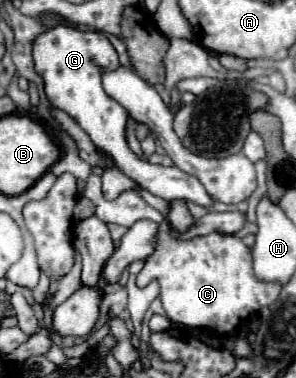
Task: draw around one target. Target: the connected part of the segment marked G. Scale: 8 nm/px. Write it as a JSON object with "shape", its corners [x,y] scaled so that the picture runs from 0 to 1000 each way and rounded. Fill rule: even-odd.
{"shape":[[[206,61],[206,66],[125,93],[125,103],[111,108],[111,167],[118,167],[125,198],[152,220],[152,257],[166,262],[166,272],[179,283],[233,299],[260,320],[260,331],[307,362],[321,389],[334,399],[348,399],[361,415],[382,415],[382,437],[416,463],[429,463],[470,495],[497,500],[503,511],[544,521],[557,532],[625,526],[625,532],[659,532],[693,548],[706,548],[720,537],[720,526],[699,516],[693,495],[652,463],[632,463],[598,442],[517,437],[497,421],[483,421],[443,399],[429,362],[422,362],[422,325],[436,315],[436,299],[416,278],[402,278],[389,262],[375,262],[341,225],[348,193],[389,188],[409,172],[389,124],[348,87],[267,82],[240,66]]]}

